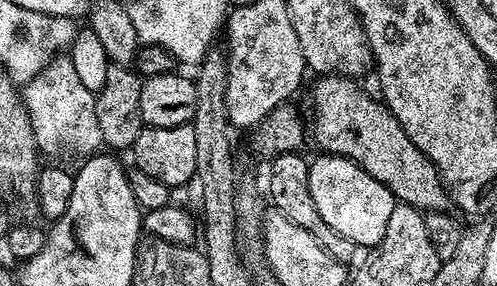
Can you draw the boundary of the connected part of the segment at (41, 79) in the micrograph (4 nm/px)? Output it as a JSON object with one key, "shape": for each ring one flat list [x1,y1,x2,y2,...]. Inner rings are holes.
{"shape":[[53,58,25,83,20,90,21,101,29,114,37,149,56,160,91,157,100,147,99,125,96,124,96,94,80,81,70,58]]}

